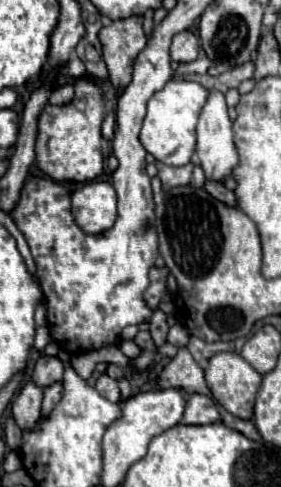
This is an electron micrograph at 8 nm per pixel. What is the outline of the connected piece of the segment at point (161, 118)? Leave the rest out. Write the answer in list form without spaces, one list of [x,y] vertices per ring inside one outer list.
[[[184,79],[168,81],[164,89],[154,93],[152,99],[148,101],[148,111],[140,131],[144,149],[156,161],[166,163],[170,167],[182,167],[190,163],[190,157],[196,151],[196,121],[206,99],[208,91],[196,81],[184,81]]]

